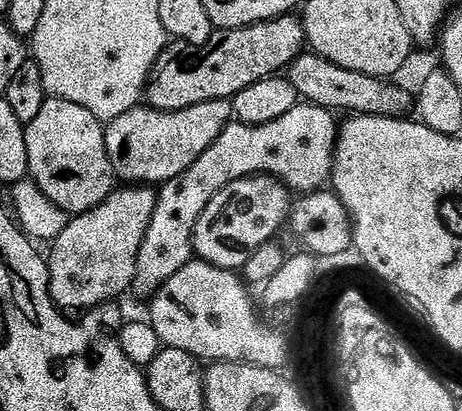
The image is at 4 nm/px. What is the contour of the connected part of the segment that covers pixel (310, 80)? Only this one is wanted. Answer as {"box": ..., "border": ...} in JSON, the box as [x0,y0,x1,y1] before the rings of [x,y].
{"box":[286,52,414,118],"border":[[[305,52],[297,56],[288,66],[286,77],[290,84],[294,84],[297,95],[299,95],[305,103],[321,106],[333,112],[349,110],[347,113],[352,116],[357,114],[373,114],[374,116],[382,116],[383,118],[402,118],[405,117],[414,106],[413,95],[411,93],[408,95],[402,87],[395,86],[395,81],[371,78],[362,72],[350,72],[338,64],[327,62],[320,54]]]}

